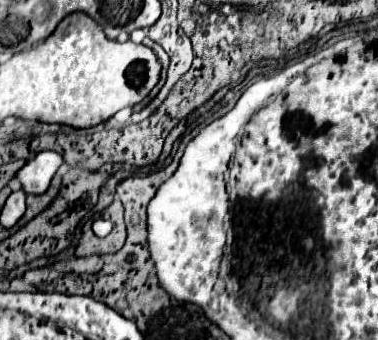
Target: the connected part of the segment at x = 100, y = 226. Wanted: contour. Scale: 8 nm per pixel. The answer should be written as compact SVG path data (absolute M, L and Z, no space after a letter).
M97 218L97 220L93 222L93 232L95 232L99 238L107 238L107 236L111 234L111 230L113 230L113 222L109 222L109 220Z

